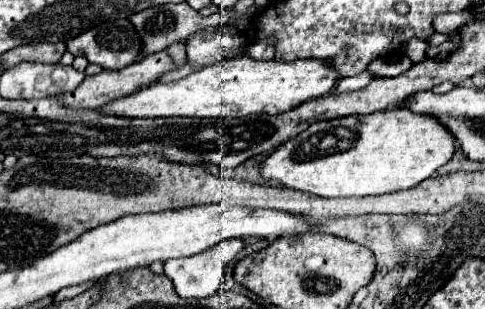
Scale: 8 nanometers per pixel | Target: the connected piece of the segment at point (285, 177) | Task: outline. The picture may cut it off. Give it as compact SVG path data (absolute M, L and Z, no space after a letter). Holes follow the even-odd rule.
M392 107L370 115L350 115L336 121L320 121L294 137L294 141L282 143L262 165L262 177L272 185L282 185L298 191L306 191L318 197L366 197L394 193L408 187L416 187L424 179L432 177L442 165L446 165L456 153L456 139L442 127L432 115L418 115L408 107ZM340 127L352 131L352 139L340 137Z

